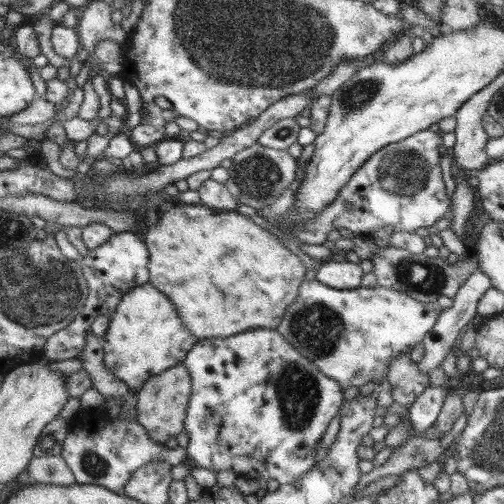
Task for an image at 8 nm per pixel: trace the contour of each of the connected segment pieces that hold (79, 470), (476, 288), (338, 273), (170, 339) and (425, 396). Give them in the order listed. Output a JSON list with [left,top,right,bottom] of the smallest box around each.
[[62,417,187,494],[417,269,492,374],[316,261,363,290],[101,282,196,393],[409,386,447,434]]

